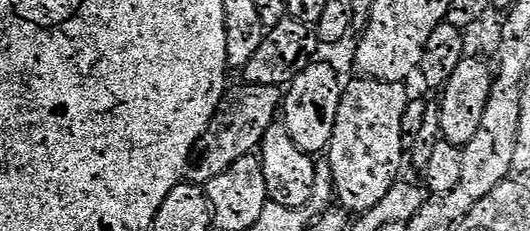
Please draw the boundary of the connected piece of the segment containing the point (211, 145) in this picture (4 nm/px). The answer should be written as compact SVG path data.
M241 84L242 86L231 85L226 93L222 96L222 103L217 106L217 112L214 114L213 120L209 122L208 128L202 133L202 141L200 148L202 154L200 156L200 164L198 168L189 173L189 181L195 185L205 185L210 180L224 172L235 163L236 160L242 159L246 154L253 153L262 143L262 135L268 127L275 123L275 108L272 106L262 106L261 98L264 94L263 87L252 86L249 84Z

